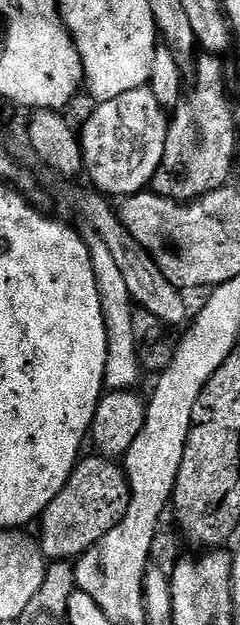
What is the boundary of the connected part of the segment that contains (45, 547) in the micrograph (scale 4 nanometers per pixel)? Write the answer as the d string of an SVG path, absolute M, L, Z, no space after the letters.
M81 458L66 485L50 501L38 520L38 546L45 560L72 561L91 549L114 525L122 521L128 508L128 476L119 462L111 458Z

